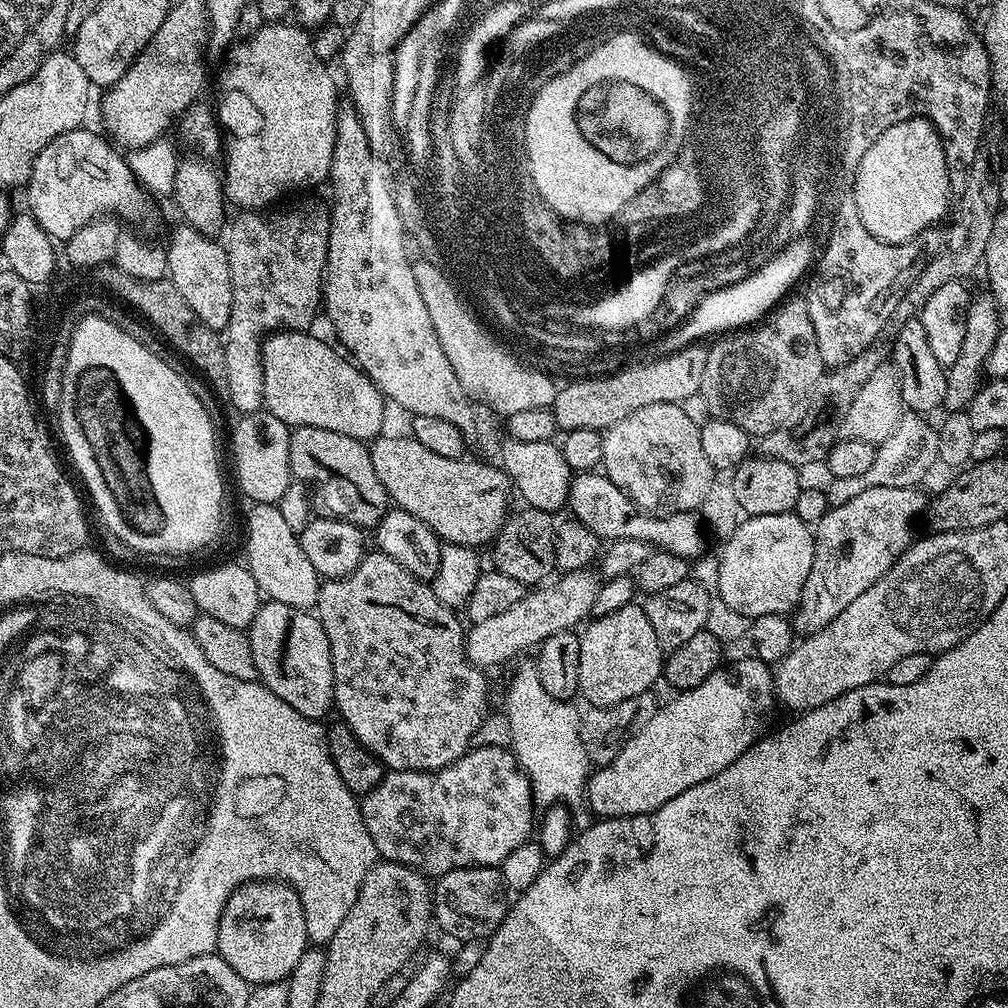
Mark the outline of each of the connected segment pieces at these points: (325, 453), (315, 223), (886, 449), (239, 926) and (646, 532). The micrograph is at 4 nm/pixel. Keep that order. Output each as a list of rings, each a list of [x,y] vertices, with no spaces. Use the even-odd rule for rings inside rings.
[[[301,426],[292,428],[290,438],[290,470],[299,483],[310,489],[312,507],[323,510],[329,516],[355,524],[361,530],[375,529],[376,524],[390,510],[390,501],[386,494],[386,486],[382,486],[369,445],[362,440],[346,438],[346,434],[334,434],[334,430],[322,430],[318,426]]]
[[[308,200],[297,208],[288,208],[285,212],[272,212],[276,210],[244,210],[239,213],[236,221],[231,221],[227,229],[226,247],[230,258],[230,274],[232,275],[232,293],[234,302],[230,306],[230,322],[222,329],[224,342],[224,353],[226,354],[226,395],[228,400],[237,408],[237,413],[247,414],[259,412],[264,408],[264,367],[262,366],[262,354],[260,353],[262,341],[266,334],[277,330],[308,330],[316,320],[316,311],[319,313],[322,308],[322,293],[324,291],[324,267],[328,265],[328,235],[330,234],[330,222],[332,214],[327,203],[320,200]]]
[[[901,415],[898,426],[890,438],[886,438],[876,445],[876,457],[866,470],[866,474],[858,474],[858,478],[835,479],[827,490],[829,505],[841,504],[858,494],[862,490],[870,490],[870,486],[910,486],[917,487],[923,475],[930,470],[938,460],[938,434],[933,425],[928,425],[923,415]]]
[[[254,880],[230,894],[218,922],[216,952],[249,986],[287,981],[294,966],[298,966],[298,958],[302,958],[309,946],[300,896],[288,884],[279,880]]]
[[[603,471],[582,472],[573,475],[572,488],[568,491],[567,507],[572,508],[571,515],[582,526],[590,526],[601,541],[611,542],[622,538],[635,538],[638,542],[646,542],[652,549],[670,554],[678,554],[678,558],[689,562],[705,555],[704,534],[706,525],[699,511],[679,512],[669,516],[658,516],[651,512],[643,512],[639,506]]]

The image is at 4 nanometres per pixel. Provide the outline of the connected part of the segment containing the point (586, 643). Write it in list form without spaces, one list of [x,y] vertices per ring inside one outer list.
[[[639,603],[622,606],[622,610],[614,610],[614,614],[595,617],[588,626],[585,632],[579,633],[578,674],[579,695],[585,696],[591,707],[605,708],[626,702],[626,698],[634,698],[634,694],[649,691],[652,683],[661,679],[662,649],[654,634],[654,626],[650,626],[650,618],[646,618]]]

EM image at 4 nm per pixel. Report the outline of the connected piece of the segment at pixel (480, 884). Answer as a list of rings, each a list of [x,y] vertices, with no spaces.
[[[459,868],[447,872],[445,876],[435,881],[432,894],[435,927],[440,927],[448,936],[453,936],[456,942],[465,940],[487,941],[495,937],[498,926],[504,923],[504,917],[510,912],[510,896],[504,893],[504,880],[500,877],[501,869],[494,868]]]

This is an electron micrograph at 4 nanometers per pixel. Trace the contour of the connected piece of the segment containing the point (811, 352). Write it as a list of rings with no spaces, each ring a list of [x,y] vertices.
[[[788,298],[777,304],[763,322],[741,327],[708,348],[700,392],[706,398],[709,413],[715,419],[742,426],[742,430],[746,430],[752,438],[764,437],[776,427],[782,426],[794,406],[813,389],[814,382],[826,371],[822,353],[818,350],[818,337],[814,334],[814,322],[810,320],[808,313],[808,301],[804,298],[792,299]]]

